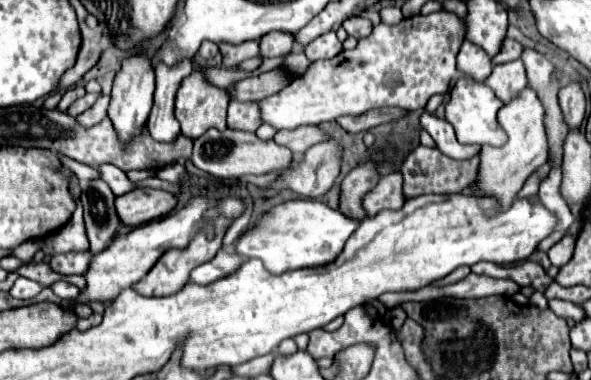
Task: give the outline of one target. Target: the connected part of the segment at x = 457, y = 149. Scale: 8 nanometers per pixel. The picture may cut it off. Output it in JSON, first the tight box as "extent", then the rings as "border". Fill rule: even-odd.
{"extent":[420,109,480,160],"border":[[[424,109],[423,114],[420,116],[420,124],[424,130],[430,132],[430,136],[434,138],[436,146],[450,158],[460,158],[460,160],[466,160],[468,156],[474,156],[476,152],[480,152],[480,146],[464,146],[456,140],[454,136],[454,128],[450,122],[442,120],[442,118],[436,118],[432,114]]]}

